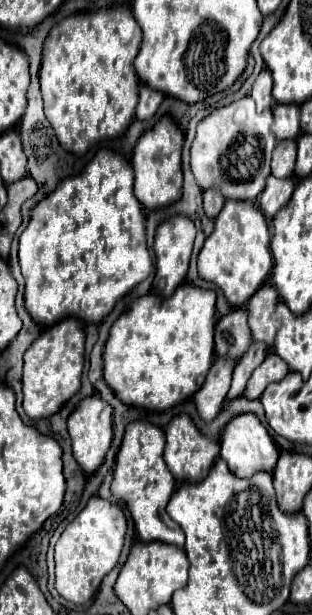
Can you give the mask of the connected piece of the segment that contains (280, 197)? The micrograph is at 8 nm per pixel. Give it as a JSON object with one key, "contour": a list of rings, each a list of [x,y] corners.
{"contour":[[[270,176],[266,180],[266,188],[262,190],[262,194],[258,198],[258,208],[262,210],[266,220],[272,220],[278,214],[278,210],[282,210],[282,206],[286,206],[290,202],[294,186],[296,186],[296,180],[292,180],[292,178],[278,180],[278,178]]]}

